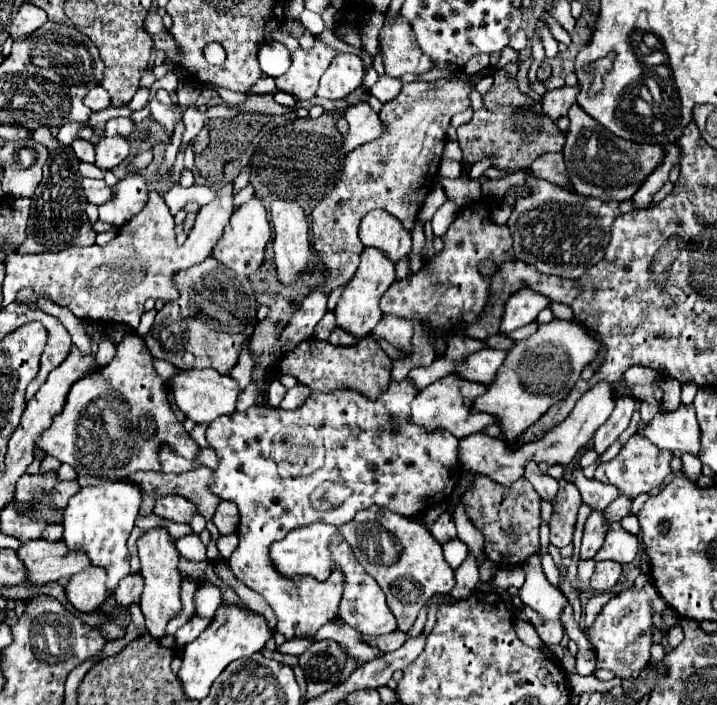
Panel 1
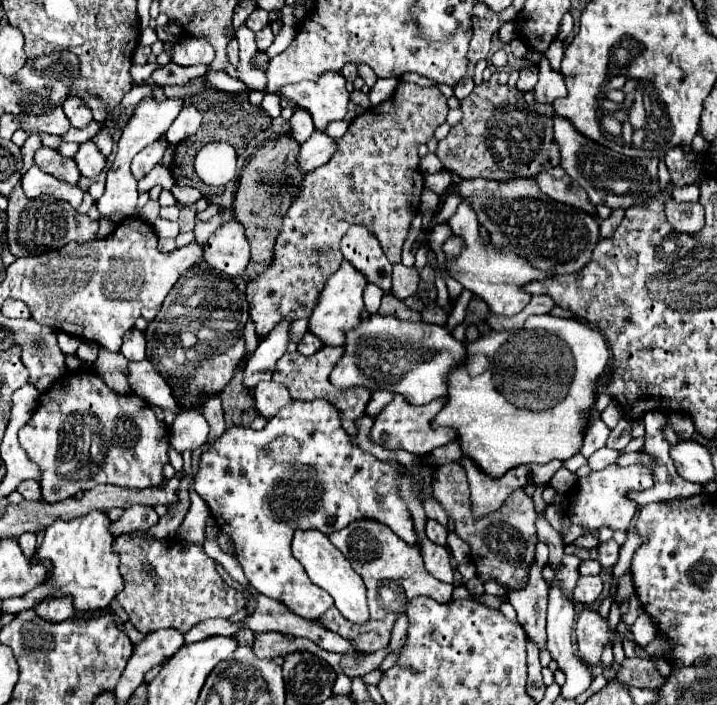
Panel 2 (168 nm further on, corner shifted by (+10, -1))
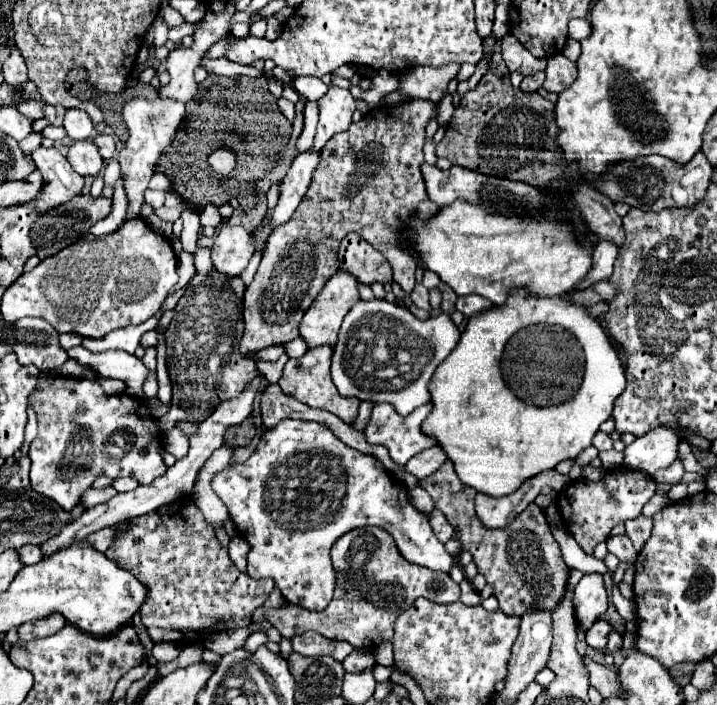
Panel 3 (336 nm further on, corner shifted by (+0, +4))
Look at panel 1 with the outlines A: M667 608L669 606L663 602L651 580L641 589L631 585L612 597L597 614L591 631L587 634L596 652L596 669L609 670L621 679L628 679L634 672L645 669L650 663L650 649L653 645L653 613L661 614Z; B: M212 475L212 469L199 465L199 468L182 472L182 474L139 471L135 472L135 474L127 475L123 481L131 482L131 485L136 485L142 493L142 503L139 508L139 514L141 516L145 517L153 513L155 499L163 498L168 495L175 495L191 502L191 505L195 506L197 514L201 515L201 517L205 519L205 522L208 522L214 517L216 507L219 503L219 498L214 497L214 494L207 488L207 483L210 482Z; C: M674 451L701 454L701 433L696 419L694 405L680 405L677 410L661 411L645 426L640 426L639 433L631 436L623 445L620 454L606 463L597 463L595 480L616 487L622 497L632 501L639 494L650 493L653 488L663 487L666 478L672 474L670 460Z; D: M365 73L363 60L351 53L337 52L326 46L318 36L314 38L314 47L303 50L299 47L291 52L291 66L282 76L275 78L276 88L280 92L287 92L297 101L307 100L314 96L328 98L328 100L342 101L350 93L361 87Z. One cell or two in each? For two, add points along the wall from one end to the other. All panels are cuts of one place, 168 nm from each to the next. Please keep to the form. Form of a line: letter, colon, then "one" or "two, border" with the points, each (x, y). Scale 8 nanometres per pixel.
A: one
B: one
C: two, border (639, 432), (656, 446), (667, 449), (672, 453)
D: two, border (339, 52), (321, 74), (317, 88), (314, 91), (315, 95)

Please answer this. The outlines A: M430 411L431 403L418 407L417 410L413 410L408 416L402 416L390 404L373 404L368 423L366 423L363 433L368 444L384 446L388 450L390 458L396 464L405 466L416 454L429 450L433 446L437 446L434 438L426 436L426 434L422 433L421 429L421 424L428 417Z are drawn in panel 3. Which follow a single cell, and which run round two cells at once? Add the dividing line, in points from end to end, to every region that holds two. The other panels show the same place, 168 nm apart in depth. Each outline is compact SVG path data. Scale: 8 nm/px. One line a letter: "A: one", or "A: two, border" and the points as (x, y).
A: one

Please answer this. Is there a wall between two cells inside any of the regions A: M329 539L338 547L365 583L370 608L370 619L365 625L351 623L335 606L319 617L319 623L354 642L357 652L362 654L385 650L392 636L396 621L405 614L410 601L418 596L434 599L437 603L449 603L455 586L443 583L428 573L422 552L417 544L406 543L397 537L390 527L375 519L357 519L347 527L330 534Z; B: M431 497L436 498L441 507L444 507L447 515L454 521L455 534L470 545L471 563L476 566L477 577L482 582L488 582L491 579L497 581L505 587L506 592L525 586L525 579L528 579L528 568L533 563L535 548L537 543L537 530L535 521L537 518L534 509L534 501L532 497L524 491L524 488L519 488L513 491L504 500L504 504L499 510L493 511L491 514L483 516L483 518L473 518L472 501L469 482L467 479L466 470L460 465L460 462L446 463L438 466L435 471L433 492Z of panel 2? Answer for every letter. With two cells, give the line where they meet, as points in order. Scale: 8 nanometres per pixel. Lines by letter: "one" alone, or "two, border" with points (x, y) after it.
A: one
B: one

